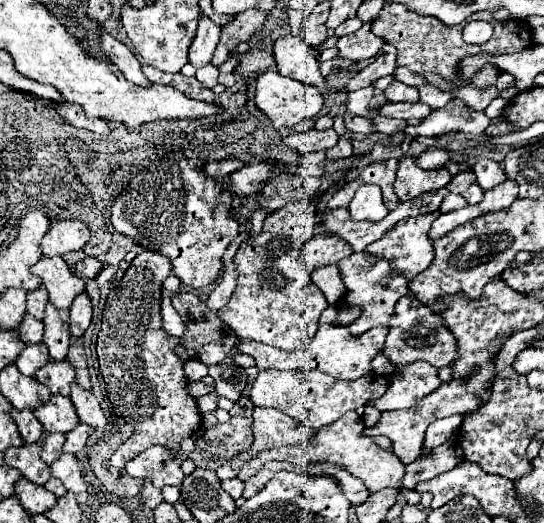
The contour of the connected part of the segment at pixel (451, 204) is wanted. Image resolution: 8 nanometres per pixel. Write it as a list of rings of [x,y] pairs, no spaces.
[[[451,193],[451,195],[447,195],[447,197],[443,199],[443,205],[439,207],[439,213],[449,213],[449,211],[461,209],[461,207],[465,207],[465,205],[467,205],[467,201],[465,201],[461,195]]]

